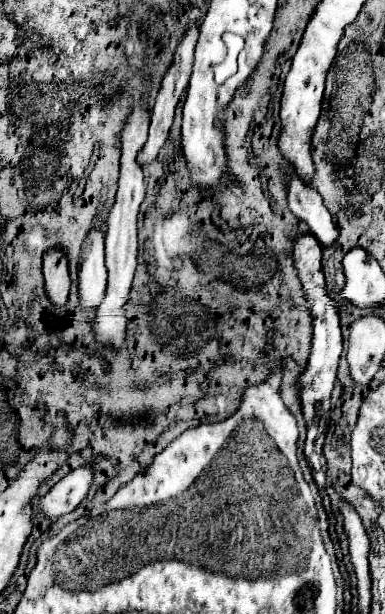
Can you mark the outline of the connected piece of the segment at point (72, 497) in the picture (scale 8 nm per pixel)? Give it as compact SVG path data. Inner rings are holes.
M79 466L63 480L59 480L45 498L39 498L35 510L45 512L51 518L59 518L63 514L73 512L87 496L95 478L93 466Z

